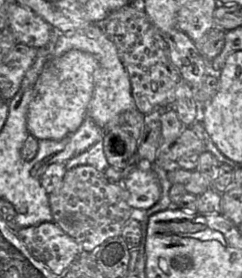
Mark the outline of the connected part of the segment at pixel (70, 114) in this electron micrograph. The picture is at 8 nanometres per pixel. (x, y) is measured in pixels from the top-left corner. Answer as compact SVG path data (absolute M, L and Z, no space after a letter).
M70 50L59 57L51 57L36 82L33 98L28 104L27 129L38 140L62 140L75 132L87 118L93 92L93 75L97 59L81 50Z

